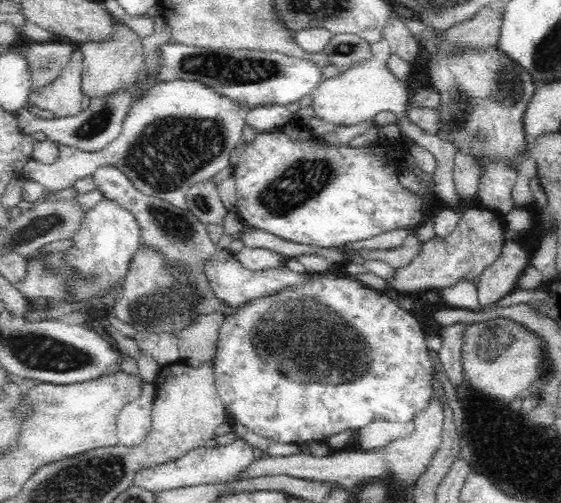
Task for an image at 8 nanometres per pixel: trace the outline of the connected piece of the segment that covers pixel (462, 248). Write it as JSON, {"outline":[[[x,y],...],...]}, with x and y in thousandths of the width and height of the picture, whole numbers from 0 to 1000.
{"outline":[[[854,400],[838,404],[815,447],[795,469],[777,465],[766,479],[752,483],[745,505],[727,531],[709,535],[702,559],[693,561],[706,579],[754,583],[761,577],[788,577],[813,571],[820,559],[845,563],[861,551],[865,537],[888,519],[902,487],[898,467],[906,467],[902,429],[866,414]]]}

